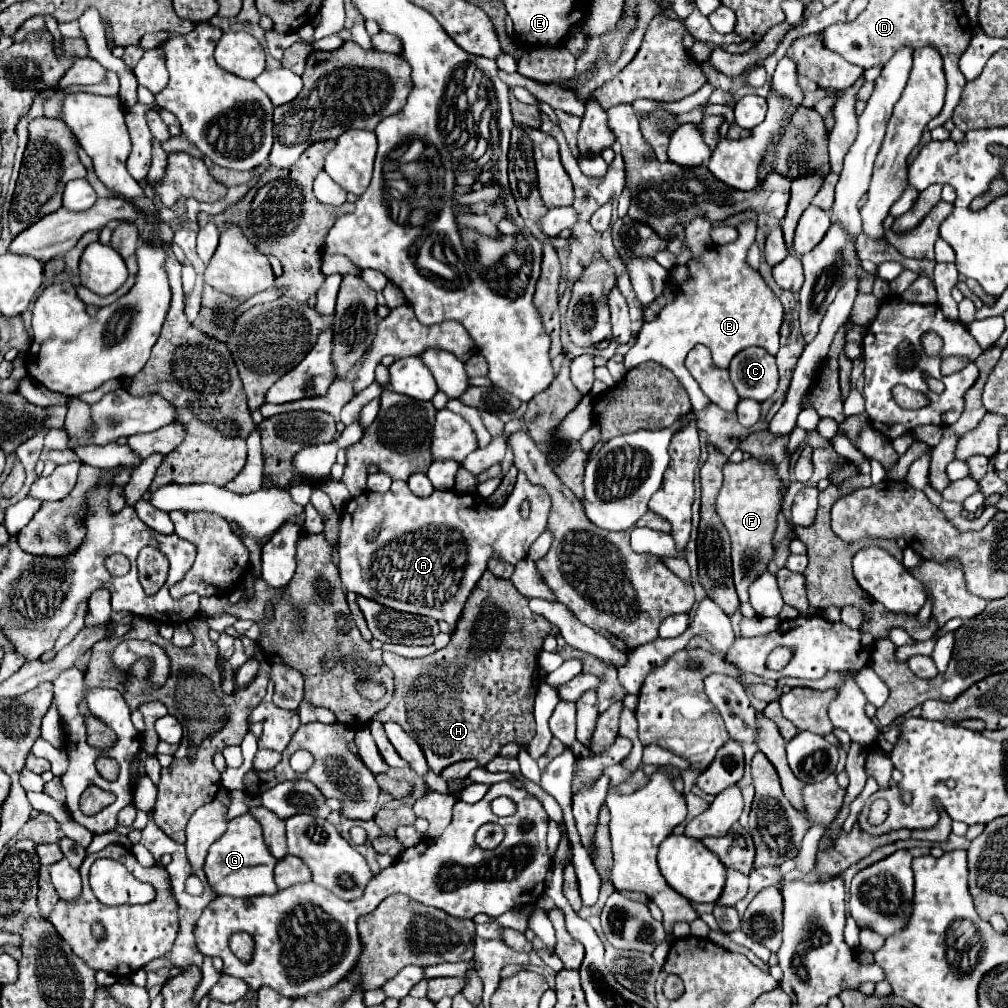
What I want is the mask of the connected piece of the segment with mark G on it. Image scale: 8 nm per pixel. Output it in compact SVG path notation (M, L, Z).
M242 814L230 820L228 830L222 834L222 838L218 838L214 846L210 846L204 872L206 872L210 888L218 896L226 894L226 896L248 898L248 896L262 896L262 894L278 892L274 884L274 874L272 874L274 866L276 866L276 858L270 854L270 850L266 850L260 824L250 814Z

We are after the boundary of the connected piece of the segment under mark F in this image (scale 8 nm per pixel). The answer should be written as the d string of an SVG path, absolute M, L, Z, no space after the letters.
M748 458L738 464L724 464L724 484L716 496L716 514L720 516L722 524L726 526L730 540L732 540L732 570L734 570L734 584L738 590L740 602L748 602L748 588L750 584L762 576L762 572L768 568L770 560L774 558L774 532L776 532L776 516L782 512L782 480L778 476L778 468L772 460L762 458Z

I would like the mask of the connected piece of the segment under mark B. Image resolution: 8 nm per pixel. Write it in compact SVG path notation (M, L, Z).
M744 222L738 226L738 240L732 244L724 244L724 246L712 246L698 262L688 262L690 268L690 280L684 282L676 294L676 300L668 306L662 308L662 312L658 314L658 318L654 322L644 322L644 326L638 332L638 340L636 344L628 350L628 354L624 356L624 366L626 370L642 364L642 362L658 362L664 368L672 370L672 374L680 380L680 384L686 388L690 400L692 400L692 408L694 410L702 410L704 406L708 406L708 398L706 394L702 394L702 390L698 390L698 382L694 382L692 376L688 376L686 366L684 366L684 358L686 354L696 346L696 344L704 344L710 348L714 364L720 368L728 368L732 356L736 356L740 350L748 348L748 346L760 346L764 350L768 350L770 354L778 352L778 330L782 324L782 304L780 300L774 296L774 292L766 286L766 282L762 280L762 276L758 272L754 272L748 264L746 264L746 254L748 248L754 244L754 236L756 236L756 222Z

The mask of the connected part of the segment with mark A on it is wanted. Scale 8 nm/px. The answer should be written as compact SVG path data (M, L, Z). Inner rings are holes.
M520 472L520 478L516 480L516 486L512 490L512 494L506 498L506 502L500 506L500 508L490 508L488 502L478 496L478 494L458 494L458 492L452 492L452 490L434 490L430 496L426 498L420 498L416 494L410 492L408 484L406 482L392 482L392 490L380 494L380 492L366 492L366 494L360 494L358 498L352 498L344 512L342 512L342 526L340 526L340 578L342 578L342 584L346 590L354 592L354 594L360 594L360 596L366 596L370 600L376 600L388 608L394 608L394 610L400 610L400 612L412 612L412 614L422 614L422 616L430 616L434 620L444 620L448 624L456 624L458 618L460 618L460 612L464 608L464 602L466 602L466 596L470 596L472 588L476 586L476 582L480 580L480 576L484 574L486 566L488 566L488 558L492 556L500 556L504 558L506 562L510 564L518 564L520 560L524 560L528 556L528 548L532 546L532 542L546 530L546 522L548 522L548 514L550 514L550 508L552 508L552 502L550 502L550 494L546 492L546 488L542 486L534 486L530 484L530 480L526 478L524 472ZM522 500L530 500L530 516L528 518L522 518L518 514L518 506L522 504ZM378 530L376 538L374 540L368 540L368 536Z

